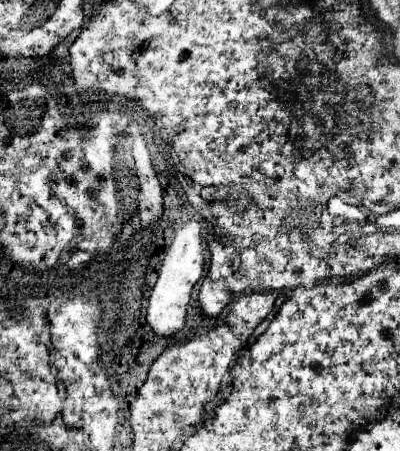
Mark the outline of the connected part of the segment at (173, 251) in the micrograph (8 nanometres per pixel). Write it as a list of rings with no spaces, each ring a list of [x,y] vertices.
[[[190,218],[176,230],[172,242],[168,244],[166,256],[158,274],[158,282],[150,296],[146,320],[154,328],[154,332],[168,336],[184,326],[186,306],[188,306],[192,288],[202,278],[202,274],[204,274],[204,248],[202,248],[202,238],[200,238],[200,224],[196,218]]]

